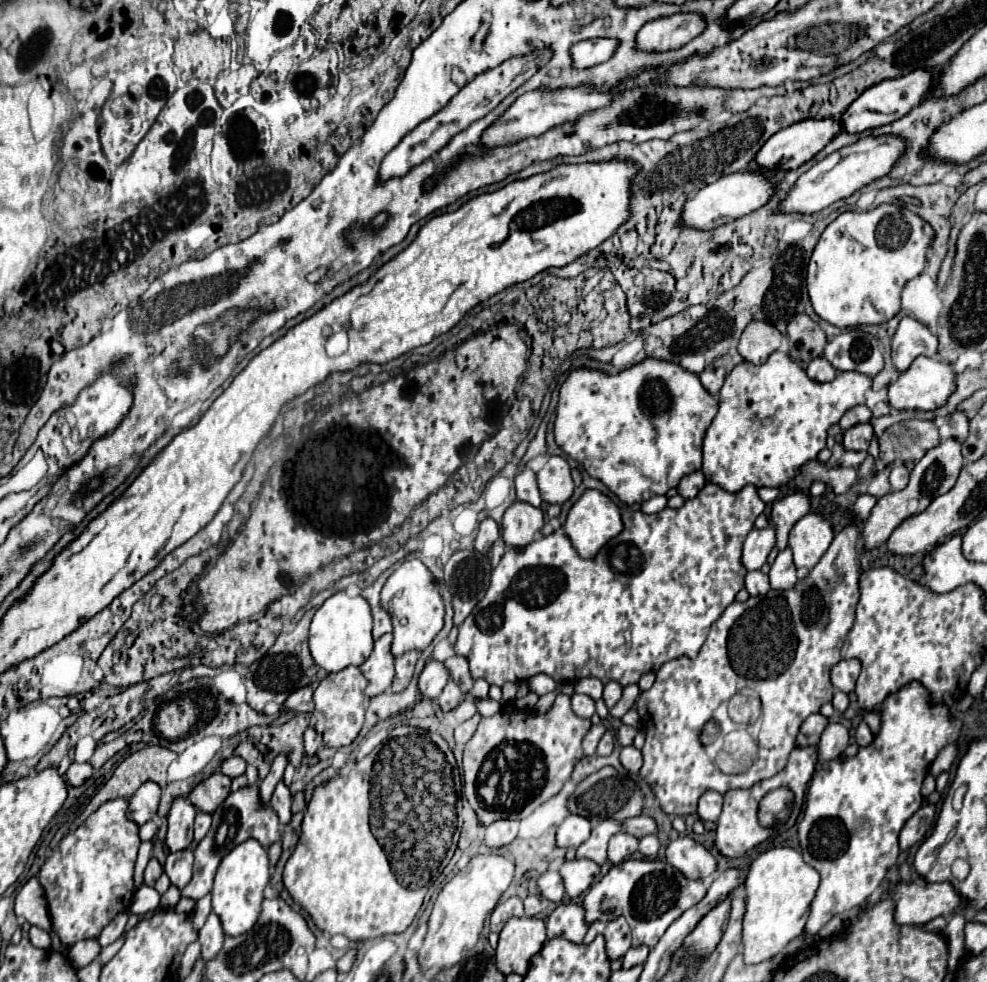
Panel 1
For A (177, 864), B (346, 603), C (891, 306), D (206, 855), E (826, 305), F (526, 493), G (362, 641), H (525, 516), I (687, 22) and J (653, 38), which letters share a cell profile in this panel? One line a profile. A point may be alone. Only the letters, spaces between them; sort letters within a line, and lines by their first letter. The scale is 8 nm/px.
A
B G
C E
D
F
H
I J

